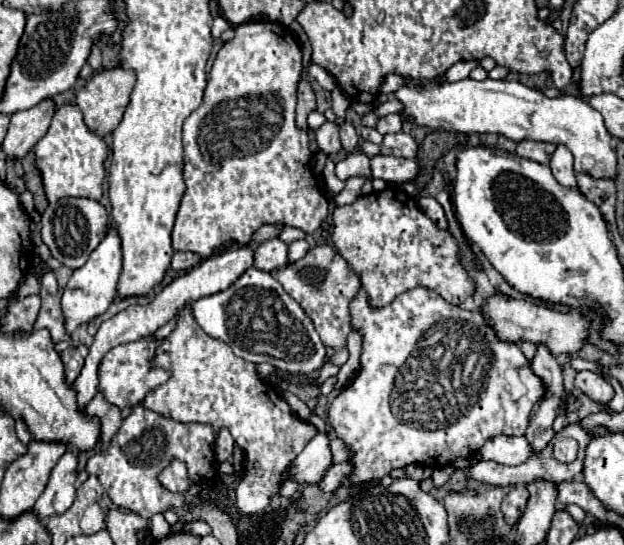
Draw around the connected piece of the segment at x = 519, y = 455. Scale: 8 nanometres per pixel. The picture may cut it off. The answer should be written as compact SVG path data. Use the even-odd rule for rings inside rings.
M506 435L488 439L480 451L482 459L490 459L502 465L520 465L528 461L532 455L534 449L526 437L506 437Z

